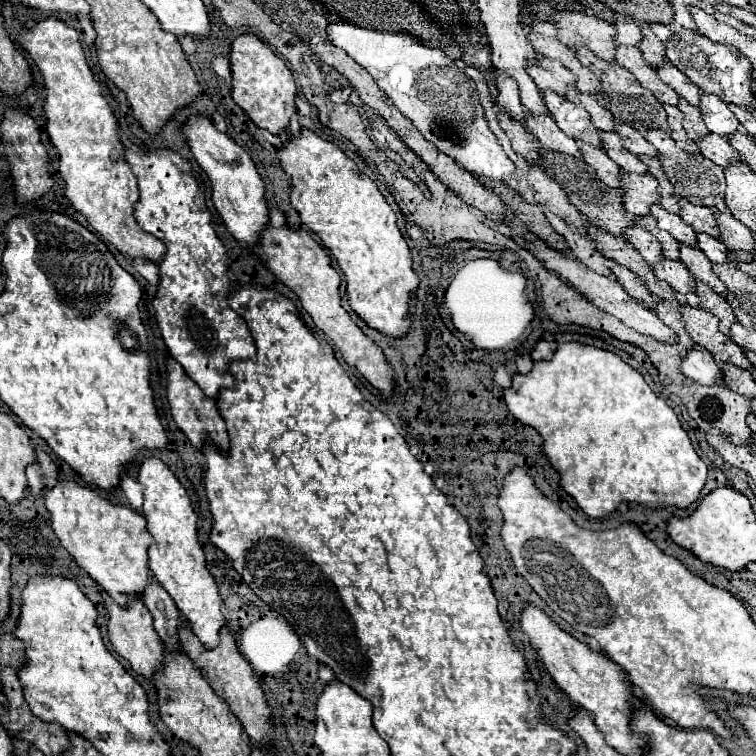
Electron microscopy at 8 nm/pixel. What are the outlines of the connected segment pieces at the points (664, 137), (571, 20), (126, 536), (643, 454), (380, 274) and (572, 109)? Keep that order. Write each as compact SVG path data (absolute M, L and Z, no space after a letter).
M647 130L645 138L647 138L647 142L651 142L657 148L657 160L661 164L661 170L671 180L677 196L685 198L691 204L699 204L699 206L709 206L709 208L723 206L723 202L725 202L725 198L723 198L725 196L725 178L723 178L721 166L711 164L701 154L689 154L689 152L681 150L665 130Z
M555 12L551 22L557 26L563 44L585 44L595 56L613 62L615 56L615 40L613 40L613 24L597 16L589 16L583 12Z
M61 480L55 488L45 490L45 506L51 512L51 528L61 546L103 592L107 592L119 606L127 606L135 598L141 600L151 576L147 550L153 542L147 532L145 516L129 506L113 504L99 492L71 480Z
M563 342L559 344L559 348L555 350L553 358L551 360L541 360L541 362L535 362L533 364L533 370L525 376L521 374L515 374L513 376L513 384L509 390L505 390L505 402L507 402L507 408L509 412L521 420L523 424L535 428L541 438L543 438L543 454L547 456L549 464L559 472L559 478L561 478L561 488L575 498L575 502L579 504L579 508L589 516L589 518L601 518L601 516L607 516L611 514L613 510L617 510L617 506L621 502L637 502L641 506L647 506L647 508L665 508L665 506L675 506L675 508L681 508L681 510L687 510L701 494L701 488L705 486L705 480L707 480L707 466L705 462L697 456L697 452L693 450L693 444L687 436L687 432L681 428L679 424L679 418L677 414L659 398L655 396L655 392L649 388L649 384L643 380L643 376L633 370L629 364L625 364L619 356L607 352L607 350L601 350L601 348L595 348L595 346L585 346L585 344L577 344L577 342Z
M301 130L299 138L291 138L281 150L277 150L277 156L283 170L291 176L291 206L299 212L301 222L321 238L323 248L333 254L339 268L343 270L347 280L347 298L355 314L377 332L391 338L403 338L411 328L409 300L419 286L419 276L411 268L411 252L397 228L395 212L391 210L375 182L363 174L357 174L355 162L347 158L339 146L321 140L315 132L309 130Z
M543 90L541 96L543 96L543 102L545 102L549 114L555 118L557 126L559 126L567 136L579 138L579 140L583 140L583 142L587 142L587 144L593 144L593 146L601 146L599 132L597 132L597 128L591 124L589 114L587 114L583 108L571 104L569 100L561 98L559 94L555 94L555 92L551 92L551 90Z

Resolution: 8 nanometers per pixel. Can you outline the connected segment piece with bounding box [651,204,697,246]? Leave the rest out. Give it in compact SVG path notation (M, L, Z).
M653 204L651 206L651 216L657 220L659 228L667 230L675 240L683 242L683 244L689 244L689 246L697 246L697 238L695 238L695 230L685 224L677 214L671 214L667 212L665 208L661 208L659 204Z

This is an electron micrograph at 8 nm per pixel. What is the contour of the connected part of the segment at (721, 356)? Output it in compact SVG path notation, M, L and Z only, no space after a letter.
M683 304L683 306L679 306L679 314L681 314L681 322L683 322L687 334L693 338L693 342L703 346L705 350L709 350L717 362L729 362L743 370L753 370L753 366L745 358L743 350L729 336L719 332L719 320L711 312L707 312L705 308L699 308L699 306Z

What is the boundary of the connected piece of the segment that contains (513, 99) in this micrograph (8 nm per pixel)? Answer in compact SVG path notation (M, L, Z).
M493 70L493 74L495 74L497 90L499 90L497 102L501 104L501 108L503 108L509 116L513 116L513 118L517 118L519 122L523 122L523 116L525 116L523 112L525 112L525 108L523 108L523 104L521 104L521 100L519 100L519 90L517 90L515 80L513 80L511 76L503 74L501 70Z

